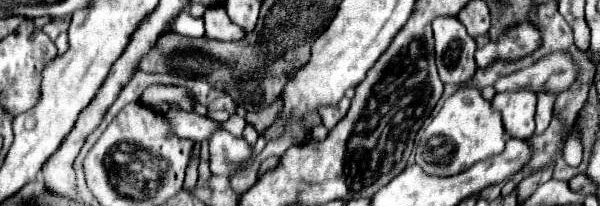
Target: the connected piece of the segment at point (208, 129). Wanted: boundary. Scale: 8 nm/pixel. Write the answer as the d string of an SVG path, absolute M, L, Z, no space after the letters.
M170 109L164 113L164 119L176 137L190 139L190 141L204 141L212 131L218 129L216 121L186 111Z

